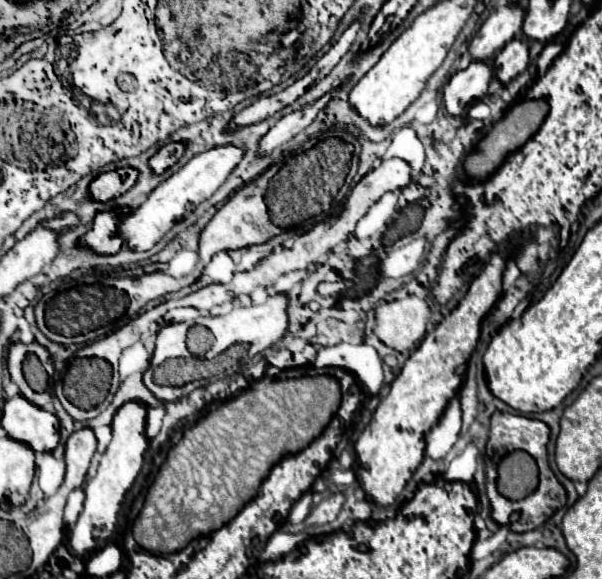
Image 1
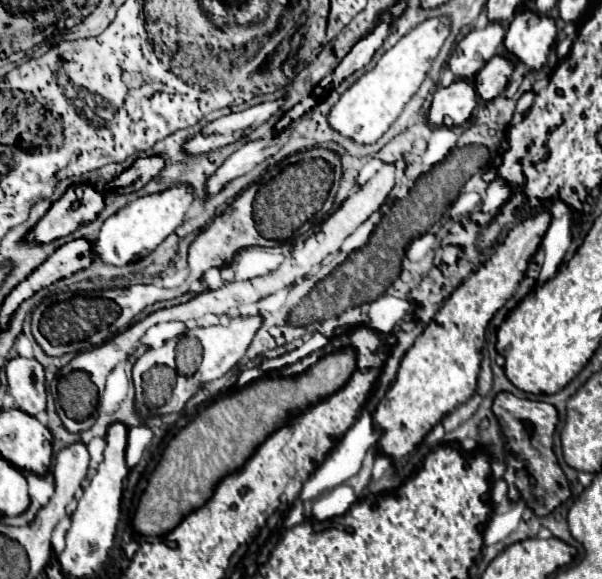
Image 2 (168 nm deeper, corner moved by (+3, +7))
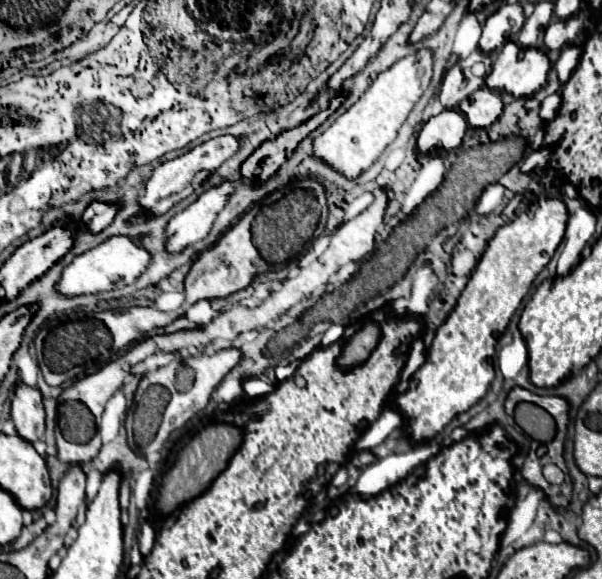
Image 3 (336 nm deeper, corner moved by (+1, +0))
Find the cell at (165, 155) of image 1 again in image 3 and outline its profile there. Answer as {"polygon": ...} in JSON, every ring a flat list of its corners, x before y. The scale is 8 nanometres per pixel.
{"polygon":[[93,201,87,211,81,217,79,227,81,229,89,229,91,233,99,233,101,229,105,229,113,217,117,215,117,211,121,209,121,205,117,203,101,203,101,201]]}

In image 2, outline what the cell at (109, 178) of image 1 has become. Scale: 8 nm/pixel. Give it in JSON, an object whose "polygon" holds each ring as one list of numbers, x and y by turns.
{"polygon":[[73,184,27,234,29,244,47,244,73,234,81,224,93,222,103,208,103,194,93,184]]}

